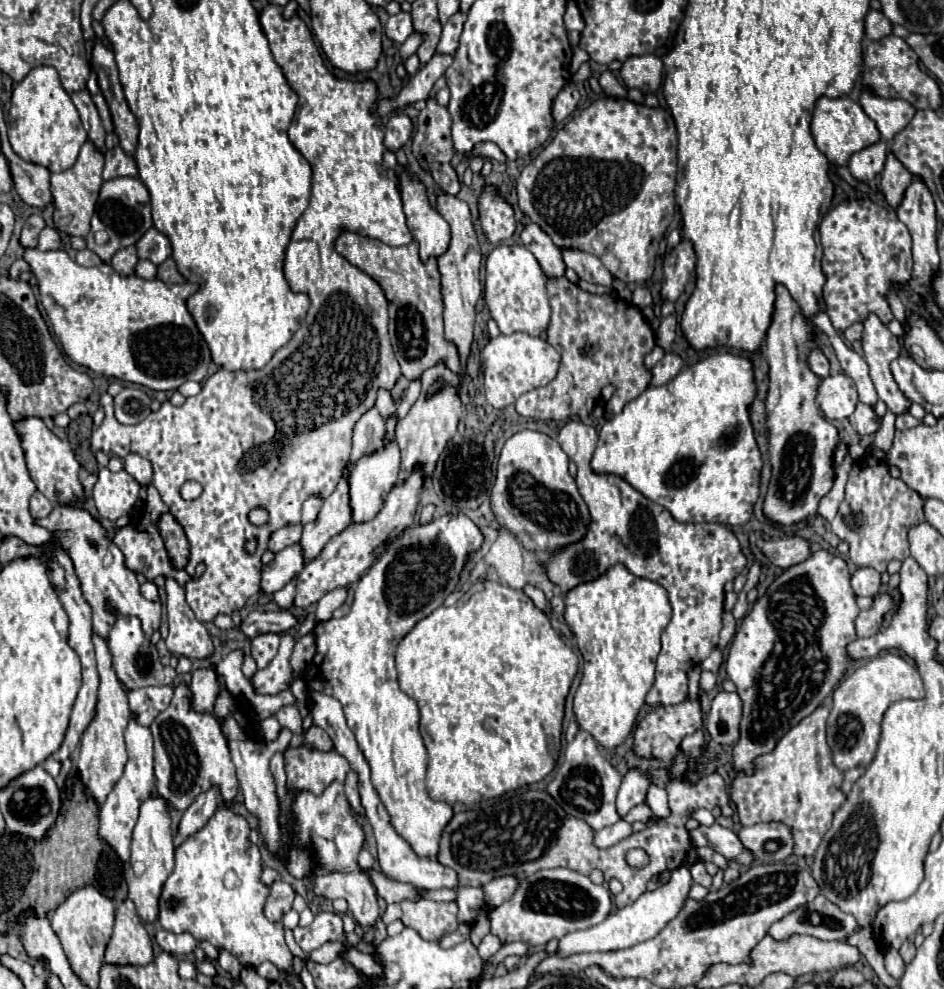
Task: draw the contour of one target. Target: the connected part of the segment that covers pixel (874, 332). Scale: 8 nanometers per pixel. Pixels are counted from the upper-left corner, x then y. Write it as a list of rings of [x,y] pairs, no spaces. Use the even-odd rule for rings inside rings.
[[[871,314],[865,320],[863,352],[865,352],[865,360],[871,370],[871,380],[877,388],[879,398],[887,404],[887,408],[891,408],[895,416],[907,414],[911,402],[899,390],[889,370],[889,364],[893,358],[899,356],[901,346],[899,346],[899,340],[889,332],[885,324],[881,324],[881,320],[875,314]]]

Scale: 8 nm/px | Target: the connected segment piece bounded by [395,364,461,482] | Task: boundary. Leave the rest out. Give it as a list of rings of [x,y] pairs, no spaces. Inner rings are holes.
[[[437,364],[435,368],[429,368],[423,374],[421,384],[423,384],[423,390],[421,390],[419,400],[413,404],[413,408],[409,410],[409,414],[395,428],[395,438],[397,438],[397,444],[401,448],[401,474],[399,474],[401,482],[405,482],[415,472],[417,466],[421,468],[421,474],[425,476],[425,482],[431,478],[431,474],[435,470],[435,464],[437,464],[437,458],[441,456],[441,452],[445,450],[447,442],[457,432],[457,422],[459,422],[459,414],[461,414],[459,376],[457,374],[447,372],[447,368],[443,364]],[[439,376],[445,380],[445,388],[439,390],[433,398],[425,398],[427,388]]]

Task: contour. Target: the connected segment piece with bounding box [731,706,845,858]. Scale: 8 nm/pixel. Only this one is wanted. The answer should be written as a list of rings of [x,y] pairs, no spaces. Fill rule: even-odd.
[[[819,706],[813,714],[809,714],[797,726],[793,726],[779,740],[771,754],[759,756],[755,760],[753,776],[739,772],[735,774],[731,786],[731,800],[737,806],[737,814],[743,826],[753,826],[767,820],[779,820],[787,824],[795,836],[793,854],[805,858],[815,854],[827,828],[831,828],[835,810],[845,800],[845,794],[841,792],[843,772],[835,768],[831,760],[831,750],[825,742],[827,716],[829,708]]]

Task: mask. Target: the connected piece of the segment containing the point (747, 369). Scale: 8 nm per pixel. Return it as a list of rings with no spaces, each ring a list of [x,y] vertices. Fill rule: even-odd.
[[[723,352],[723,354],[711,354],[687,368],[683,368],[673,380],[669,380],[663,386],[649,386],[641,396],[637,396],[635,400],[631,400],[621,414],[609,418],[605,422],[605,426],[599,432],[599,444],[597,450],[593,454],[591,466],[595,468],[595,472],[611,472],[611,474],[619,474],[623,476],[635,490],[639,490],[643,496],[647,496],[649,500],[665,506],[673,518],[677,518],[679,522],[717,522],[717,524],[725,524],[725,526],[737,526],[737,524],[747,524],[751,514],[753,514],[753,506],[759,498],[759,474],[761,474],[761,466],[763,466],[763,456],[757,448],[755,436],[753,436],[753,426],[749,420],[749,406],[757,396],[757,386],[755,386],[755,374],[753,374],[753,362],[745,356],[739,354],[731,354],[731,352]]]

